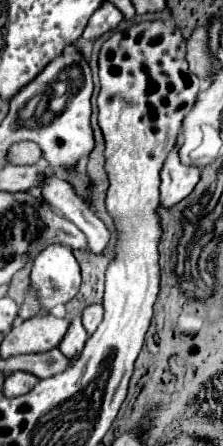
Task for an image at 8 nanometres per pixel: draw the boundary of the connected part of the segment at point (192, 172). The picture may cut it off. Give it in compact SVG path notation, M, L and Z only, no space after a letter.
M179 143L167 155L167 161L163 163L163 169L161 169L161 203L165 207L171 207L181 199L185 199L199 181L199 167L183 165L179 161L177 149L179 149Z

